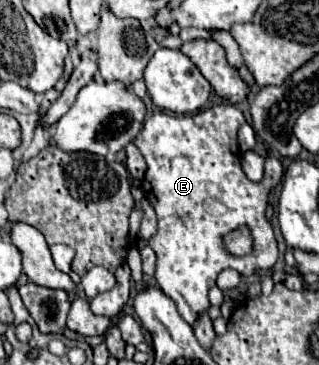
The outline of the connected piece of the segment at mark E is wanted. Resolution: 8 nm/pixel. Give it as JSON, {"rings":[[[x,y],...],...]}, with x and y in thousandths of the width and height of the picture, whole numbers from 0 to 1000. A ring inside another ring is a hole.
{"rings":[[[671,288],[614,315],[527,315],[502,304],[458,326],[445,364],[420,386],[464,452],[445,496],[445,523],[451,523],[451,540],[483,562],[483,578],[495,595],[495,633],[464,660],[464,671],[483,682],[495,704],[483,759],[502,792],[539,814],[539,825],[558,841],[558,858],[589,890],[608,890],[627,858],[658,847],[652,797],[658,786],[677,781],[677,759],[696,737],[746,732],[752,753],[784,759],[803,737],[853,737],[871,710],[871,677],[853,638],[853,616],[840,611],[828,584],[840,567],[840,529],[853,512],[865,512],[890,463],[865,430],[840,430],[828,490],[815,501],[790,501],[771,490],[752,458],[752,414],[740,386],[740,364],[759,337],[765,337],[759,304],[727,288]],[[765,616],[784,622],[784,644],[796,655],[790,693],[765,704],[734,704],[702,682],[702,644]]]}

